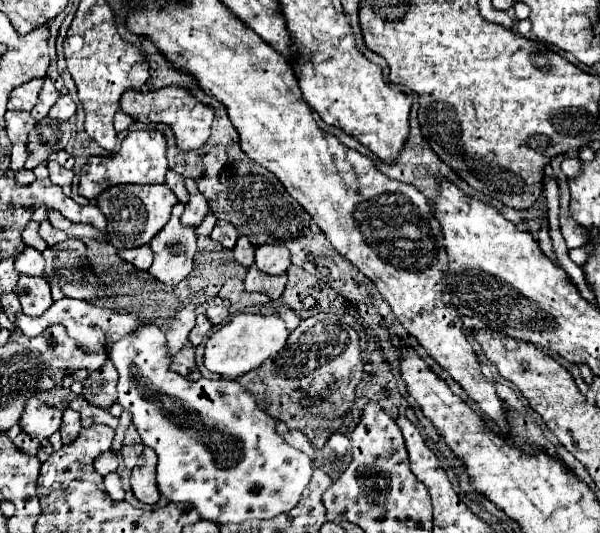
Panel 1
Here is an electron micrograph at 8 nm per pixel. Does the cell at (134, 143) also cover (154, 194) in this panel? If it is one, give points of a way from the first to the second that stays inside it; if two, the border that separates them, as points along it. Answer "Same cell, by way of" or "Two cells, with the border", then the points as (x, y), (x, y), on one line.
Two cells, with the border (94, 203), (94, 201), (104, 191), (107, 191), (108, 189), (111, 189), (115, 186), (127, 184), (136, 184), (139, 186), (151, 184), (165, 184)

